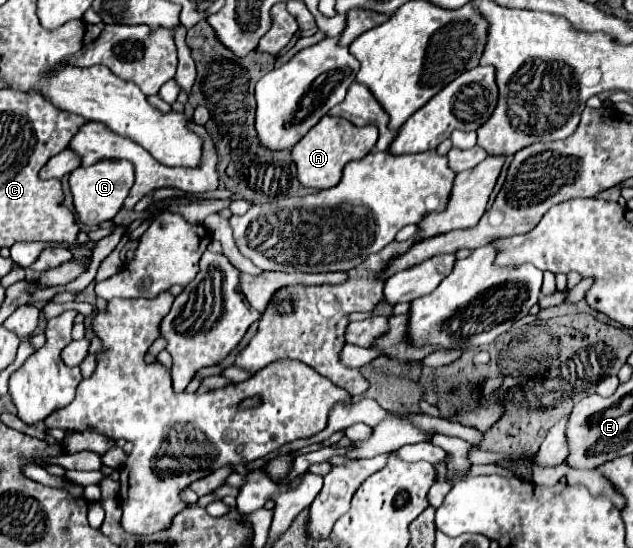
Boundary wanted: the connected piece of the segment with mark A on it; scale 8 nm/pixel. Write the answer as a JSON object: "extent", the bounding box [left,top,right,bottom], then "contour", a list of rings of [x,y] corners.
{"extent":[292,116,378,190],"contour":[[[324,116],[310,132],[292,148],[292,160],[296,164],[296,176],[302,186],[314,190],[326,190],[340,182],[344,164],[366,156],[378,140],[378,128],[374,124],[368,126],[354,126],[344,118]]]}

